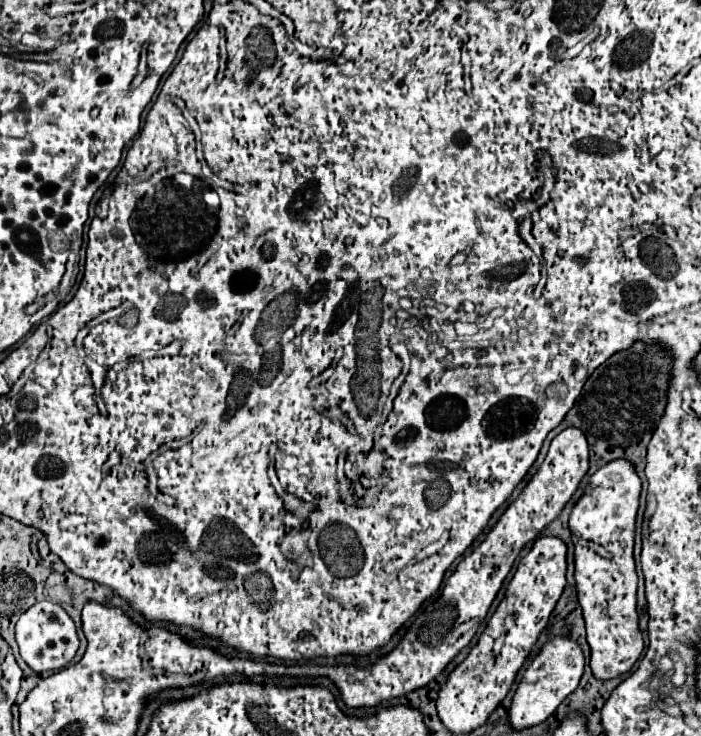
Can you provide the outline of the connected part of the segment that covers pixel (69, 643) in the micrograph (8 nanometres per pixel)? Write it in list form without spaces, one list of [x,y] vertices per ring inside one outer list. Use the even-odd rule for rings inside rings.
[[[38,602],[20,616],[16,624],[16,642],[20,646],[20,656],[34,672],[60,670],[68,666],[80,646],[72,618],[64,612],[62,606],[54,602]]]

